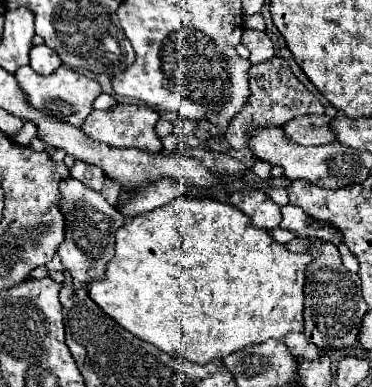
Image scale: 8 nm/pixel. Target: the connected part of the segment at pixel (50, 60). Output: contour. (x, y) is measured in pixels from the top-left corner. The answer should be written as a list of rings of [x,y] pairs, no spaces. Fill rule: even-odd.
[[[44,44],[34,46],[30,50],[30,68],[34,72],[42,74],[42,76],[52,74],[56,68],[60,68],[60,64],[62,64],[60,56],[54,50],[50,50],[48,46],[44,46]]]

